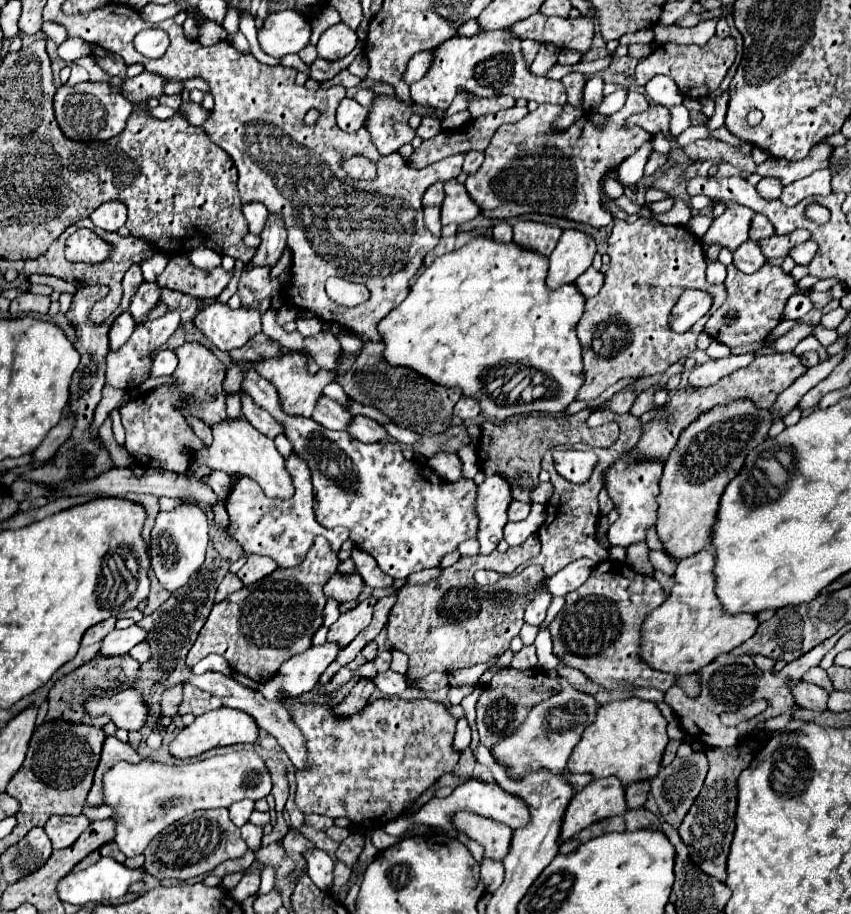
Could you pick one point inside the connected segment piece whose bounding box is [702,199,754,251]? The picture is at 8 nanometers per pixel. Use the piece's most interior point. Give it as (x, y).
(731, 230)

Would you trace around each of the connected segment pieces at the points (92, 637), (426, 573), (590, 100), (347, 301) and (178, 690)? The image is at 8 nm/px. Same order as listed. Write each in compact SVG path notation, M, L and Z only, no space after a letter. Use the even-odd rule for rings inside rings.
M110 617L110 619L100 621L100 623L96 623L94 627L90 627L90 629L84 633L84 637L82 637L82 645L86 647L86 645L92 645L92 643L102 641L102 639L114 629L114 623L116 623L116 619Z
M424 569L424 571L420 571L420 573L412 573L410 577L408 577L408 585L410 583L428 583L428 581L432 581L434 577L438 577L438 573L440 573L440 569Z
M594 75L586 81L586 87L584 87L584 109L588 113L596 113L604 95L602 95L602 87L604 87L604 81L602 77Z
M330 277L326 281L326 293L332 301L345 307L354 307L364 303L370 297L370 291L362 283L350 283L340 277Z
M182 685L170 687L164 695L162 695L162 715L166 717L176 717L178 715L178 705L182 703Z

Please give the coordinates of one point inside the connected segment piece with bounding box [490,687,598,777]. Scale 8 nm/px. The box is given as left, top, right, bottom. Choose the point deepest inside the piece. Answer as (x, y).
(553, 727)

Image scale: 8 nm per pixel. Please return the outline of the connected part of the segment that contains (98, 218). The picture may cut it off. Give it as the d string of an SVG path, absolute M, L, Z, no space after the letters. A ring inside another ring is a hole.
M110 201L100 205L92 215L90 215L92 223L104 231L120 231L126 223L126 209L124 205L120 205L120 201Z

